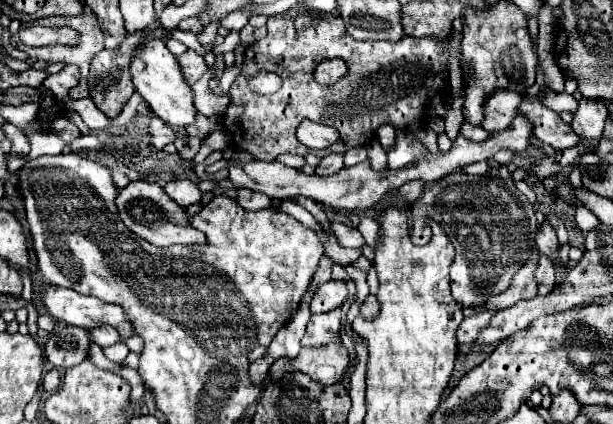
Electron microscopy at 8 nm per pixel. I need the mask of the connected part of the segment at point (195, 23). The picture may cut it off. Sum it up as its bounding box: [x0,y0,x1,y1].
[177,16,205,36]

